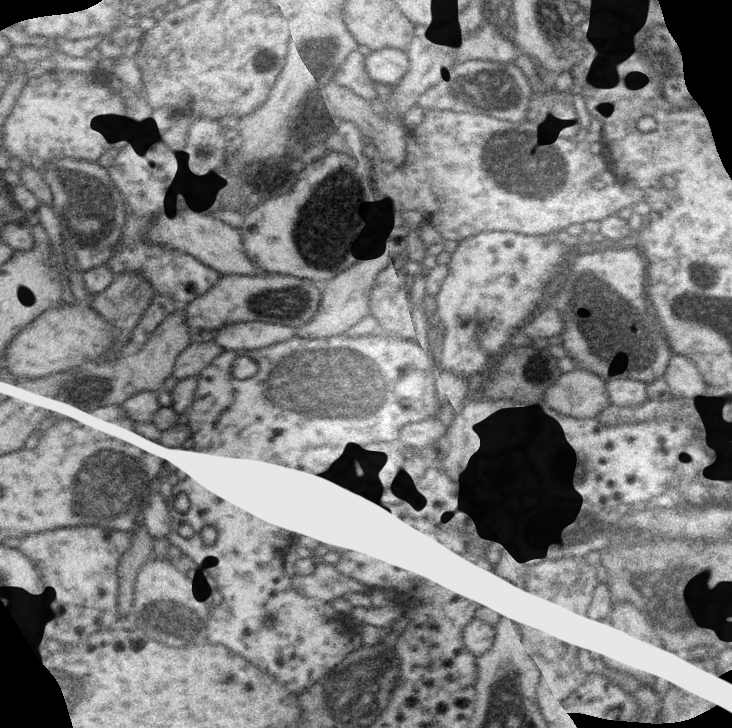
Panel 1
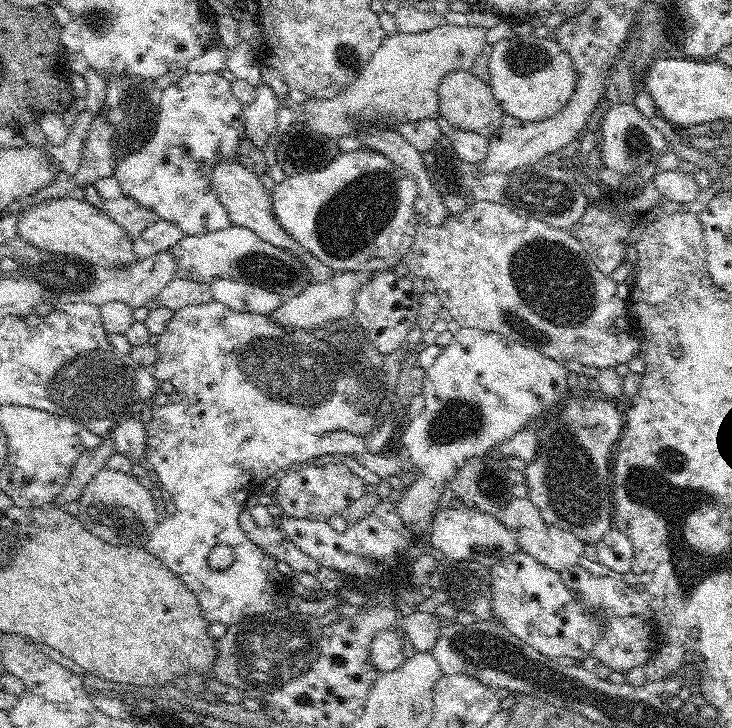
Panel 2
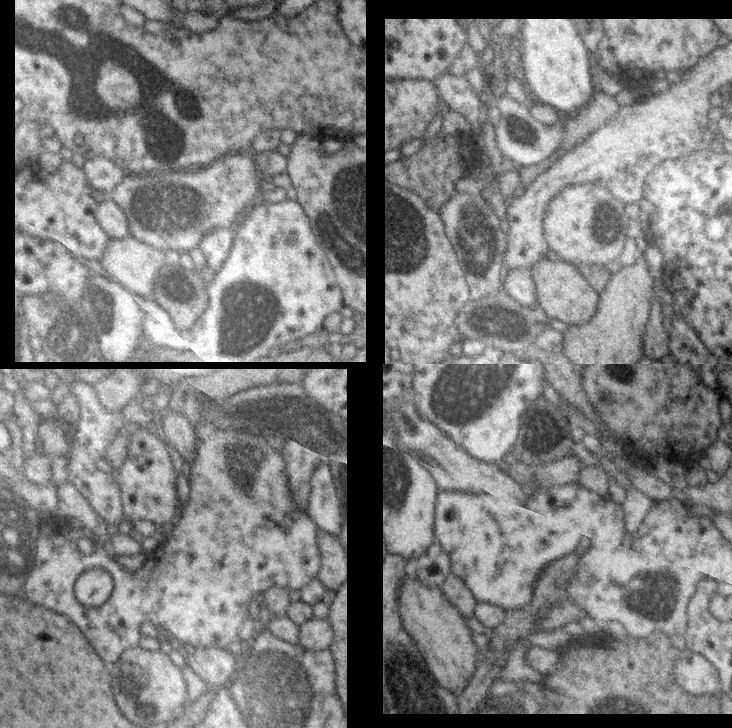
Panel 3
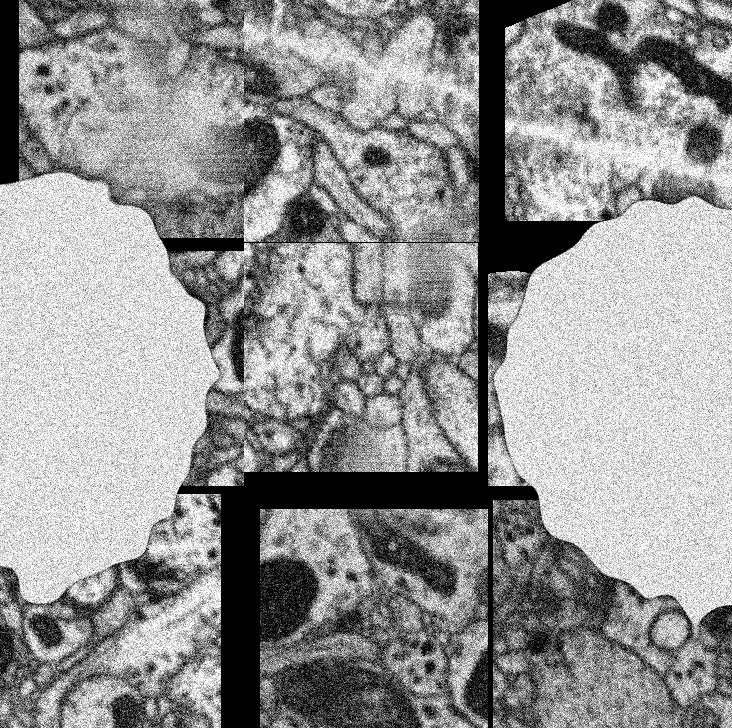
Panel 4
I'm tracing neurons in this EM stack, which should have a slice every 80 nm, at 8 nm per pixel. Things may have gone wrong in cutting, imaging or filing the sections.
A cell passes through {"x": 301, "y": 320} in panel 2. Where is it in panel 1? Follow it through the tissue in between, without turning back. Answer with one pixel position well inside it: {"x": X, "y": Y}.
{"x": 344, "y": 302}

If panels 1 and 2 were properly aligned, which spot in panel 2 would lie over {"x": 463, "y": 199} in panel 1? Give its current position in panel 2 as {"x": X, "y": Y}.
{"x": 483, "y": 294}

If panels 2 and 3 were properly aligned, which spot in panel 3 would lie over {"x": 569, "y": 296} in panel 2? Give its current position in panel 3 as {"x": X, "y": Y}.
{"x": 360, "y": 192}

